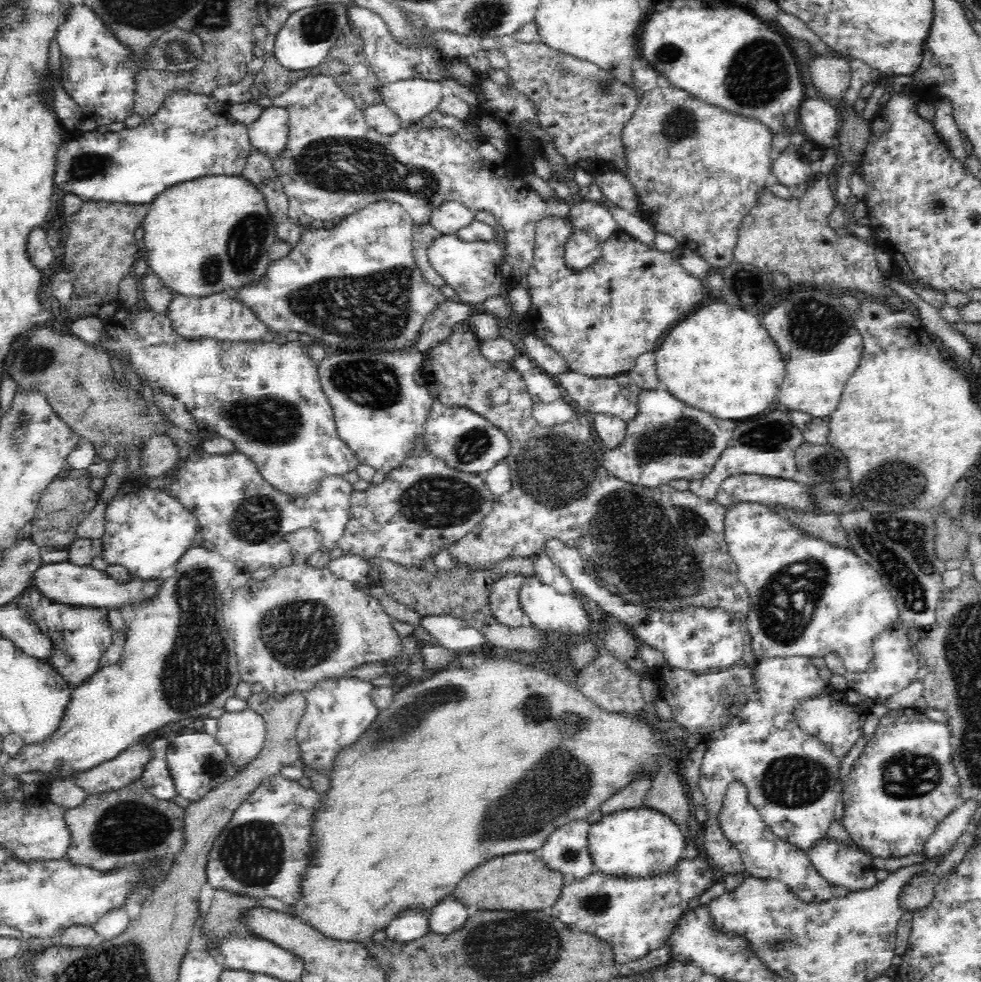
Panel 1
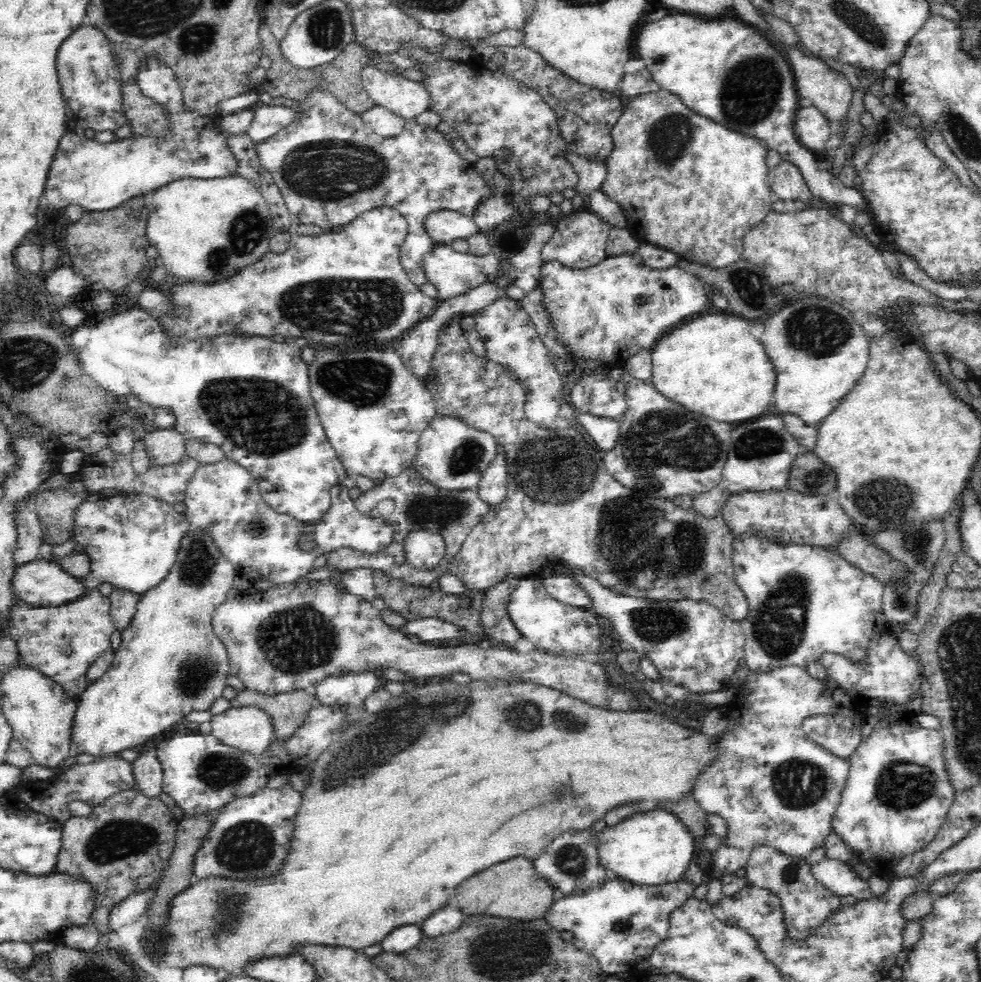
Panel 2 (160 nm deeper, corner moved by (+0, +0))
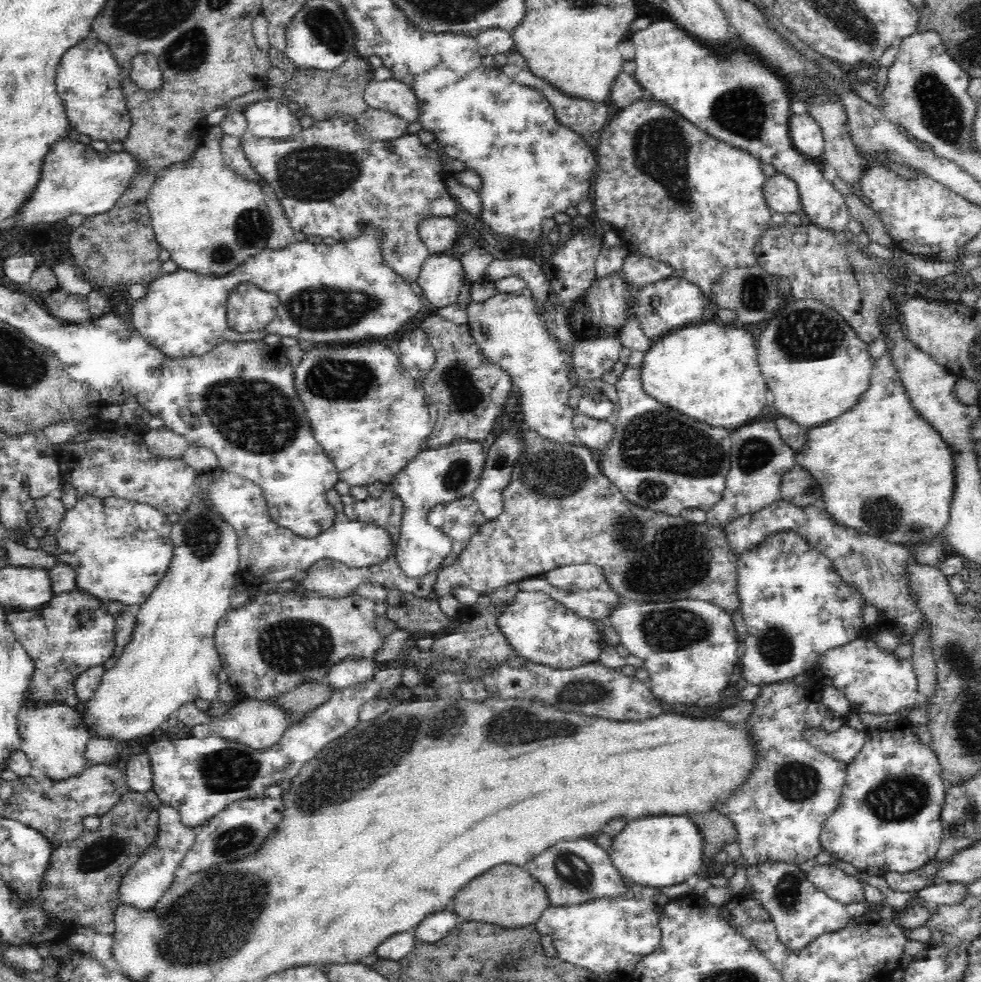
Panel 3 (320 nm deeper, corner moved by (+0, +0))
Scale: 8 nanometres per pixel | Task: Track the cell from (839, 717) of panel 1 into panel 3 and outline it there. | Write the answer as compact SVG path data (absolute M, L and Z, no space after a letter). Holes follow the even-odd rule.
M845 723L831 731L812 725L804 727L801 733L818 750L843 763L849 763L866 740L866 731L856 730Z

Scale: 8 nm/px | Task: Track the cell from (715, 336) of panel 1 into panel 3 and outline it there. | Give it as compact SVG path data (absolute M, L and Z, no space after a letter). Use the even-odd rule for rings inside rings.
M720 322L686 325L651 344L642 362L642 388L662 404L733 431L766 408L768 386L756 358L756 342L746 328Z

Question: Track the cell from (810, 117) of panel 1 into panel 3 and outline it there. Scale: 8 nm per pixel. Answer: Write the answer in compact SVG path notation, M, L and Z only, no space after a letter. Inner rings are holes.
M810 113L791 116L790 138L798 152L821 160L825 148L824 135L822 127Z

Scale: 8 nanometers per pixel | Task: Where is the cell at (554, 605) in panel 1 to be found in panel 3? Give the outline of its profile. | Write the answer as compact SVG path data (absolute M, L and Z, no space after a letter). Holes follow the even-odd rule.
M519 590L514 600L499 614L498 625L500 631L508 637L508 643L512 643L516 654L554 668L572 668L597 662L605 643L599 622L578 616L552 600L545 592Z

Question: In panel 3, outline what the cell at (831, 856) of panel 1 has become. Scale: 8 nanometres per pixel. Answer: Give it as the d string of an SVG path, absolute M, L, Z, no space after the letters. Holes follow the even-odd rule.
M834 864L817 865L807 875L810 881L818 887L818 890L844 905L865 901L865 890L861 880L852 874L846 874L844 870L840 870Z

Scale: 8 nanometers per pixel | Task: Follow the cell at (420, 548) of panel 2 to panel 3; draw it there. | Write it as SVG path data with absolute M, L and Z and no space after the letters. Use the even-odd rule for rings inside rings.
M456 438L440 448L428 448L427 439L418 456L394 476L392 484L404 501L404 516L394 554L405 575L414 578L426 576L440 569L443 561L452 554L452 541L442 530L427 524L425 512L434 503L446 504L448 501L473 495L479 486L486 456L482 441Z

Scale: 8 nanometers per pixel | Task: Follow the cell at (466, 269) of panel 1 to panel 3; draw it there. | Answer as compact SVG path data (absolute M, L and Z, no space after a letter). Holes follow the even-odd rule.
M451 252L428 255L417 278L417 283L424 289L424 296L433 308L444 308L444 306L456 303L460 290L464 288L464 282L469 281L464 263L458 257L454 257Z

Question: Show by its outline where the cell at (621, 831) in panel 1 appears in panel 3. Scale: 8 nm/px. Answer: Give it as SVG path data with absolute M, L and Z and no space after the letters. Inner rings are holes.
M662 814L662 816L644 816L644 818L638 818L638 820L630 820L630 822L624 826L624 830L622 830L620 834L612 837L612 844L610 844L607 854L609 855L611 863L616 867L616 870L618 870L619 874L622 875L623 878L630 878L630 882L635 882L636 884L641 884L642 886L647 887L672 886L673 884L684 883L691 875L698 875L704 859L701 838L702 835L700 834L698 827L692 822L692 820L690 820L690 818L688 818L687 814Z

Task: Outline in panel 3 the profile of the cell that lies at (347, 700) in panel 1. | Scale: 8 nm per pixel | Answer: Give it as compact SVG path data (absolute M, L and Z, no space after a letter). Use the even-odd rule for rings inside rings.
M344 660L336 664L326 676L326 683L332 691L342 690L356 684L366 684L374 680L375 671L380 666L369 660Z

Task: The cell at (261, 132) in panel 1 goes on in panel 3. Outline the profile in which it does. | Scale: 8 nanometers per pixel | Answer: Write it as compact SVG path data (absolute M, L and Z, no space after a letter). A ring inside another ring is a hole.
M270 98L244 107L247 130L255 138L292 137L302 130L299 118L280 99Z

